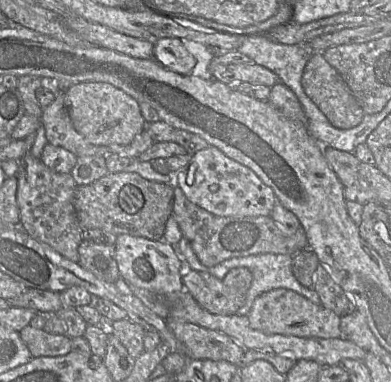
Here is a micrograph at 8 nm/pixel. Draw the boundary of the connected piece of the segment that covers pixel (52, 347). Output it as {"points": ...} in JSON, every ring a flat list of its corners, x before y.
{"points":[[29,324,19,335,34,358,63,356,72,351,71,338,67,334,50,334]]}

